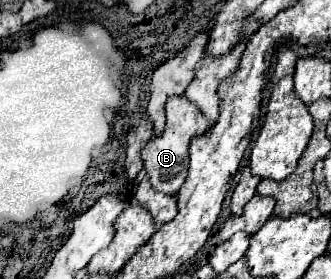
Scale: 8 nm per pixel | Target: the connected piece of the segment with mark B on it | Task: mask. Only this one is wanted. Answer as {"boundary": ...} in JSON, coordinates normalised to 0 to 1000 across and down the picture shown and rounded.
{"boundary":[[[517,344],[505,358],[505,444],[486,487],[462,487],[432,530],[432,588],[456,638],[462,674],[498,695],[529,695],[565,638],[571,602],[571,509],[583,487],[613,480],[631,459],[631,430],[565,344]]]}

